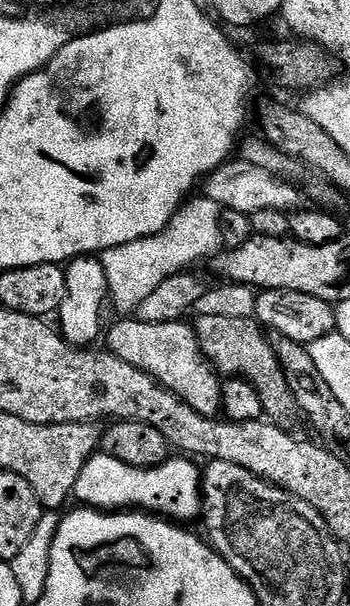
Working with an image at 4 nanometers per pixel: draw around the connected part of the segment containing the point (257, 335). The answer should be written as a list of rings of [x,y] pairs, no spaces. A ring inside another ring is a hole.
[[[197,315],[195,330],[201,352],[208,357],[214,371],[222,377],[240,377],[253,383],[261,395],[265,415],[273,421],[285,421],[293,414],[298,414],[298,407],[291,389],[288,387],[289,376],[280,365],[276,349],[256,318],[243,317],[207,317]]]

